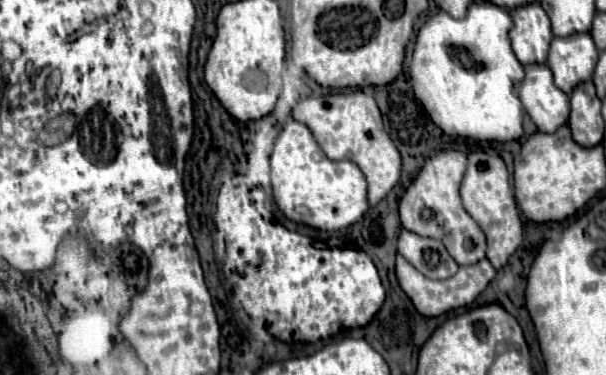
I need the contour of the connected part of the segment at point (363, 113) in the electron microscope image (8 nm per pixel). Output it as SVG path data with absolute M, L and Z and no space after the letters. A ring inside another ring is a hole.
M353 91L329 93L323 97L305 97L293 107L293 119L305 123L313 131L313 137L329 159L349 159L359 165L369 187L369 207L375 207L399 181L401 155L391 137L385 133L381 111L371 95Z

